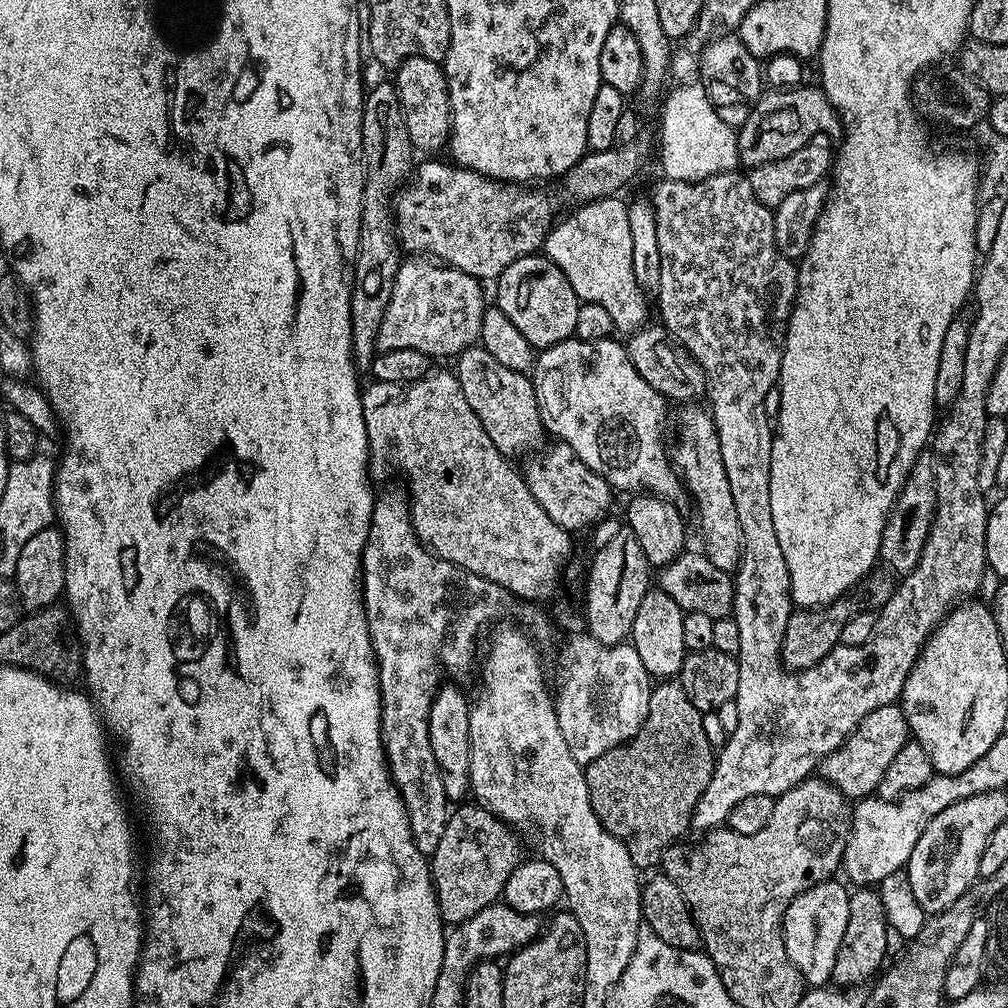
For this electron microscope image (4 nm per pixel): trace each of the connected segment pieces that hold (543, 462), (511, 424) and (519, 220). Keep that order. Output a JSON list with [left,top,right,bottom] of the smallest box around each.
[[522,442,614,534],[454,344,546,458],[394,158,558,282]]

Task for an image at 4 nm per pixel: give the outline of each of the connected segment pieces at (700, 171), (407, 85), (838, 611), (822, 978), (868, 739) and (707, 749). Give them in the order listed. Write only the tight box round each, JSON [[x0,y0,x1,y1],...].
[[658,82,740,180],[394,56,452,154],[780,574,894,672],[784,878,850,986],[818,703,910,800],[584,682,716,869]]

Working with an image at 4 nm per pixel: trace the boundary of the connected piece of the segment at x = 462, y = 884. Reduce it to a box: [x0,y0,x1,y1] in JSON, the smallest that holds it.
[430,802,522,926]

